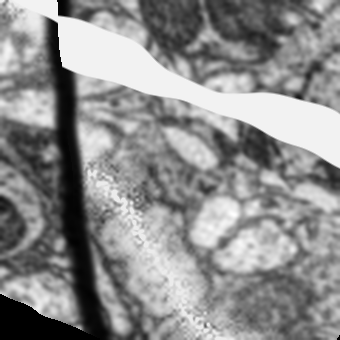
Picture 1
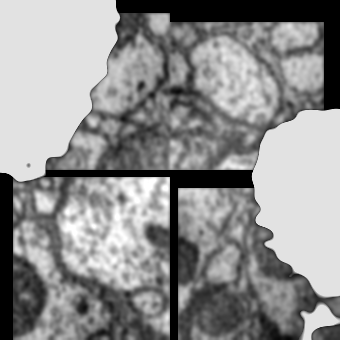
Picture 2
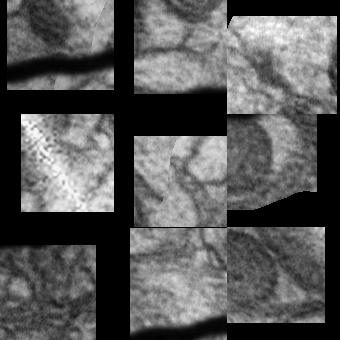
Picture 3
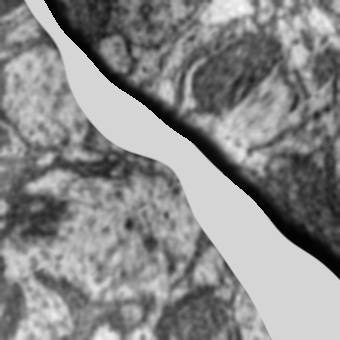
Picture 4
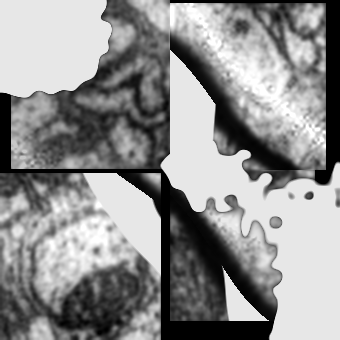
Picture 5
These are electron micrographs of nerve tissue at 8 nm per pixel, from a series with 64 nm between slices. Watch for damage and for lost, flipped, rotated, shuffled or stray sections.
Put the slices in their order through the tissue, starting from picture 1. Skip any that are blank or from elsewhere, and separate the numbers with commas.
1, 5, 3, 4, 2

